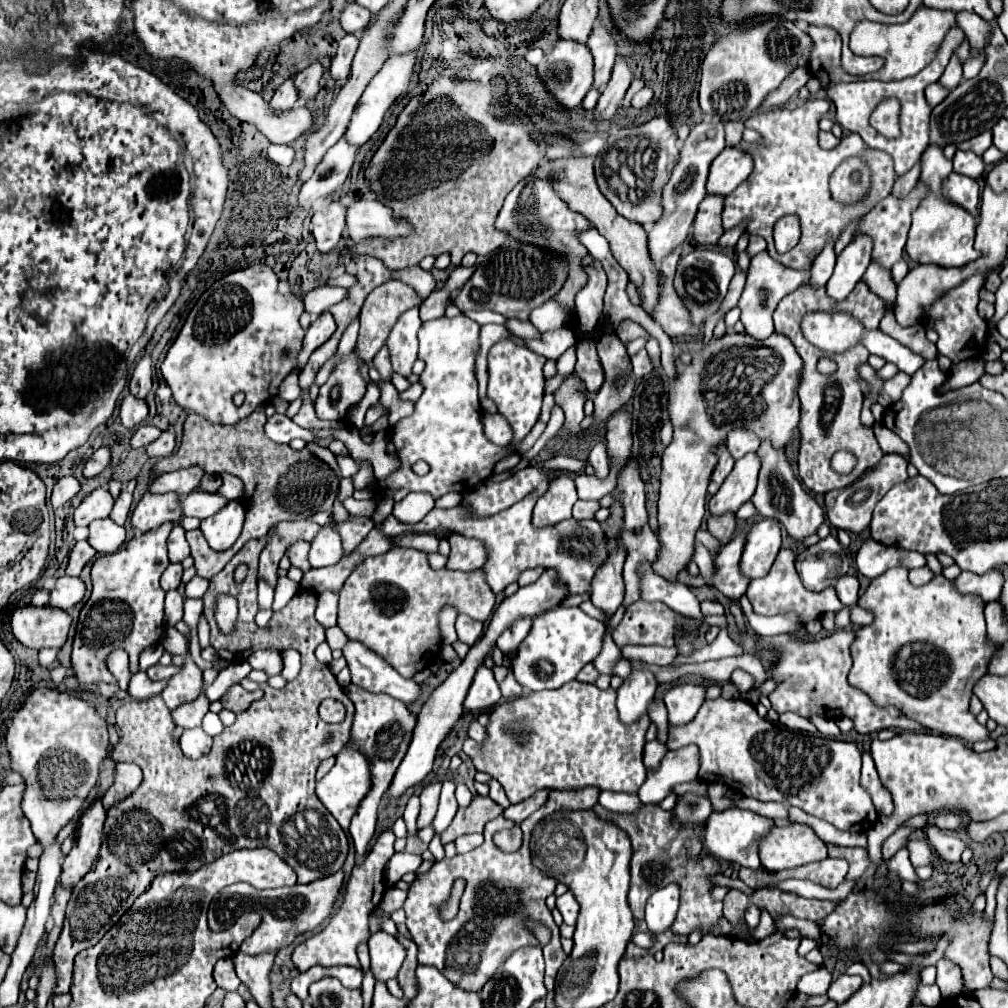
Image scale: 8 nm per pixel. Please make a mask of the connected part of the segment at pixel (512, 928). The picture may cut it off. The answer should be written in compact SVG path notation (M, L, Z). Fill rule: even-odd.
M582 788L578 792L550 792L546 804L532 816L528 816L524 822L520 822L524 842L518 852L504 854L494 846L492 842L494 832L514 826L512 820L498 816L486 824L482 846L474 848L468 854L456 854L454 858L444 858L436 862L430 868L430 872L416 878L410 884L404 910L406 910L406 926L412 934L412 940L418 946L418 964L438 968L452 984L458 984L458 988L480 990L516 948L540 946L534 934L528 928L524 928L524 920L534 918L552 930L552 940L546 946L542 946L546 960L544 984L548 992L552 992L556 972L566 960L566 952L560 946L560 930L544 902L554 892L556 880L542 874L532 864L530 836L534 826L544 816L550 816L556 810L588 810L598 802L598 794L600 794L598 788ZM448 876L462 876L466 882L458 914L452 920L444 920L440 916L440 908L448 900Z

